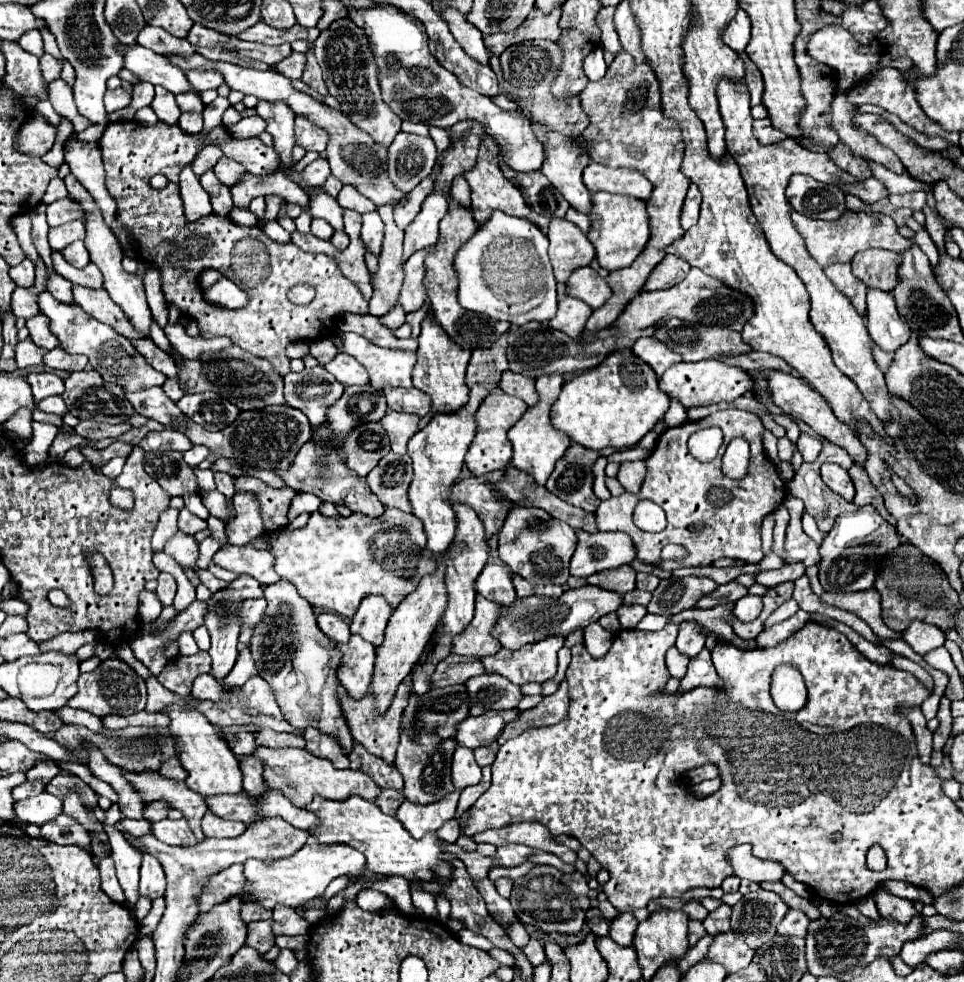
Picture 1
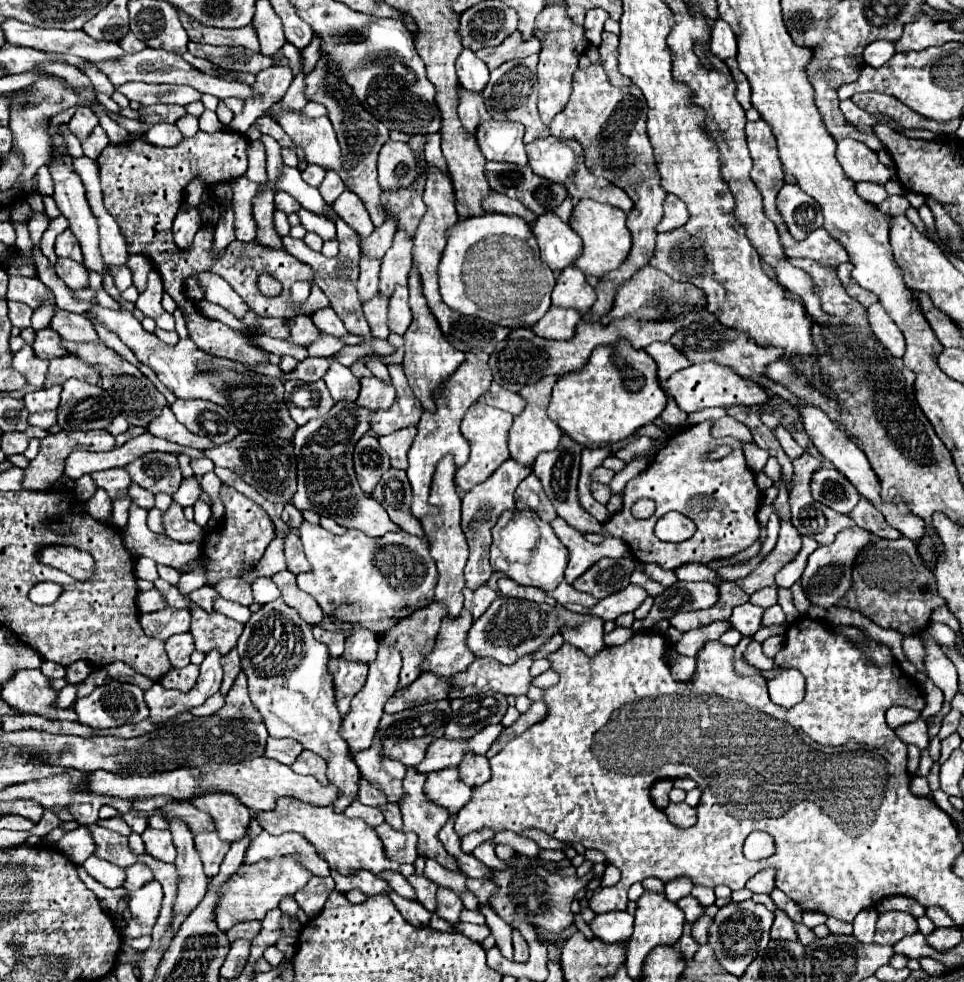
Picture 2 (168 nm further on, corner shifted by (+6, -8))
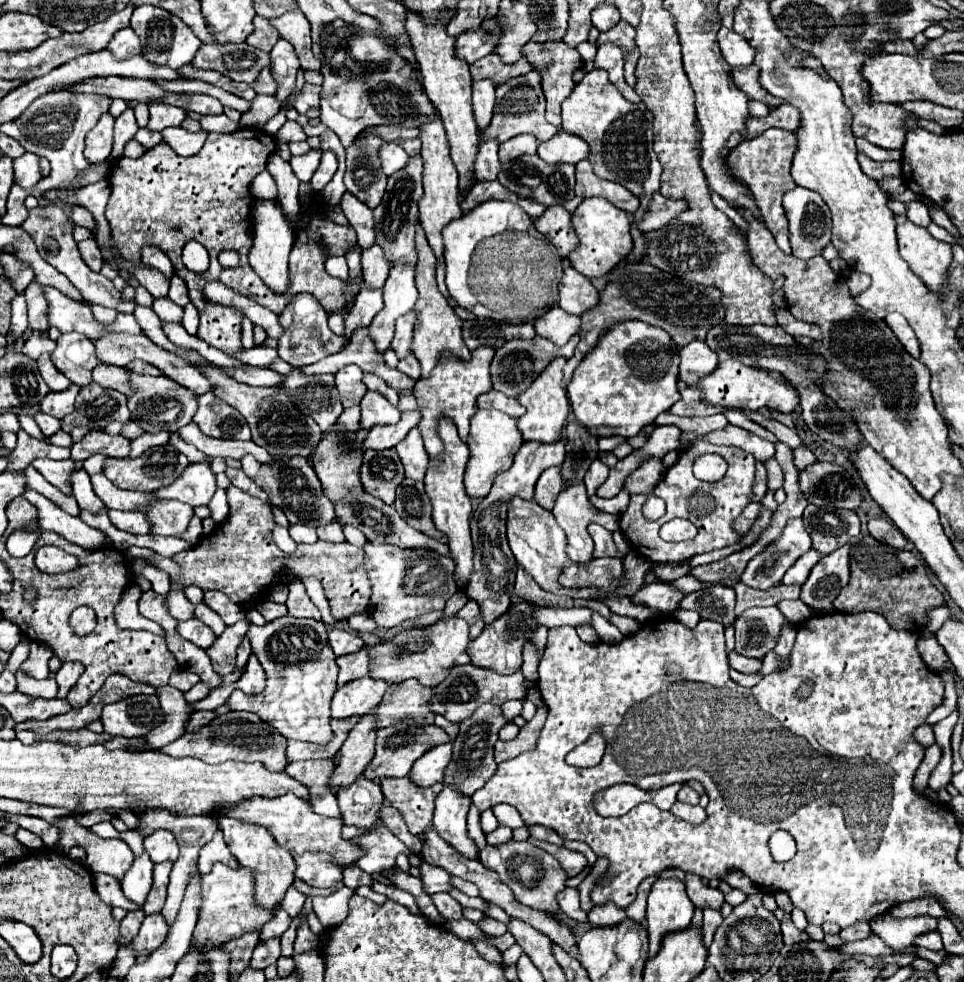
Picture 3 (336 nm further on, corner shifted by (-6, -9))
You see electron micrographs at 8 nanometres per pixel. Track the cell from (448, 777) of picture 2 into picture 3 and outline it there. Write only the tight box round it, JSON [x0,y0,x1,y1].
[434,783,478,857]

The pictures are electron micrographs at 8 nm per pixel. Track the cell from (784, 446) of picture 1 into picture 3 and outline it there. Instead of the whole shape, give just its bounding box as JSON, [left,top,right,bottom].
[764,459,784,491]

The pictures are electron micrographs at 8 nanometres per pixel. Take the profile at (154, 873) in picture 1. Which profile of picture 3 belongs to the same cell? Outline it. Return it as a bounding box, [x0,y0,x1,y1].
[130,913,168,953]

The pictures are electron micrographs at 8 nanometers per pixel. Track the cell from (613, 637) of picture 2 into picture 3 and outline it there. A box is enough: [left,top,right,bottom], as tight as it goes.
[592,613,624,643]

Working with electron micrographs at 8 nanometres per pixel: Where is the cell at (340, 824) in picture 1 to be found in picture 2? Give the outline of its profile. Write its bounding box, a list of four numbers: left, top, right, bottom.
[256,798,414,878]

